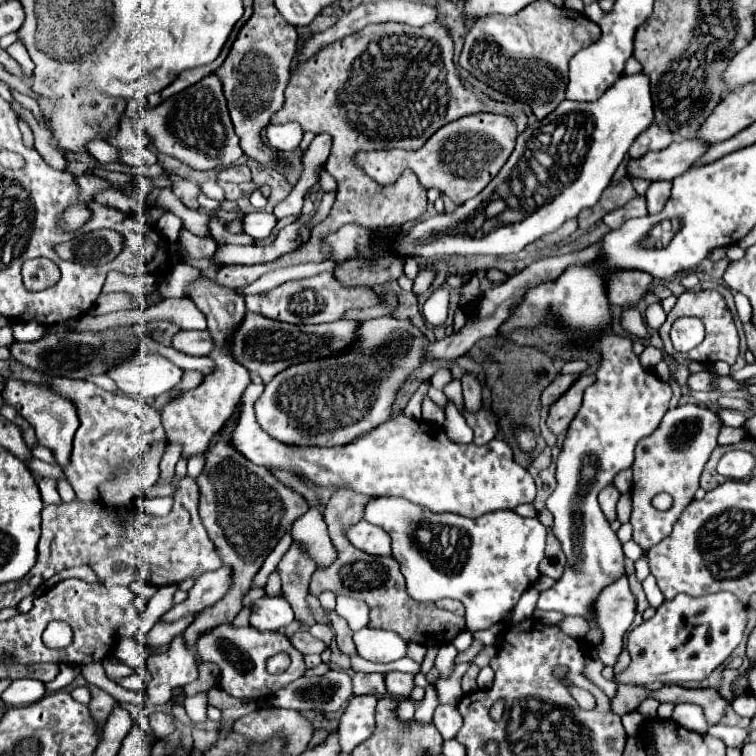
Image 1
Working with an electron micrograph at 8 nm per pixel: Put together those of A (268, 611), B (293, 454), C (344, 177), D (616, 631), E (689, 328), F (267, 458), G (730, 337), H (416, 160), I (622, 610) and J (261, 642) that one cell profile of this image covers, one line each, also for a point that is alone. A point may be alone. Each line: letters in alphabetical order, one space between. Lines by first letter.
A
B F
C
D I
E
G
H
J

